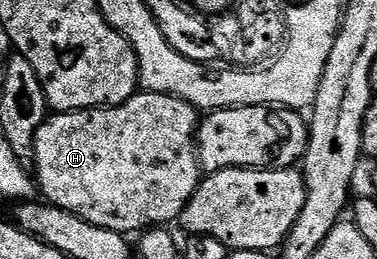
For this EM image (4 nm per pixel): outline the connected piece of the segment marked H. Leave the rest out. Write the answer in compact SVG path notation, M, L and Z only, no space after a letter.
M138 91L134 93L133 97L131 99L127 99L124 103L122 103L122 105L115 105L112 107L106 107L104 109L81 109L78 113L53 113L52 115L46 117L45 122L43 123L43 127L39 127L37 138L35 139L35 159L37 160L37 164L35 166L35 181L36 184L39 186L40 196L44 198L44 200L48 202L48 204L59 207L63 211L71 211L71 215L79 215L79 219L87 219L87 223L95 223L95 227L103 227L104 229L115 231L116 233L137 235L147 229L168 226L170 224L168 221L176 222L178 218L180 218L182 211L185 209L185 204L187 204L187 202L191 199L191 195L195 192L198 185L200 185L203 180L203 170L201 164L199 163L199 159L197 158L198 124L199 111L191 103L187 103L183 99L172 97L171 95L167 95L166 93L147 93L144 91Z

